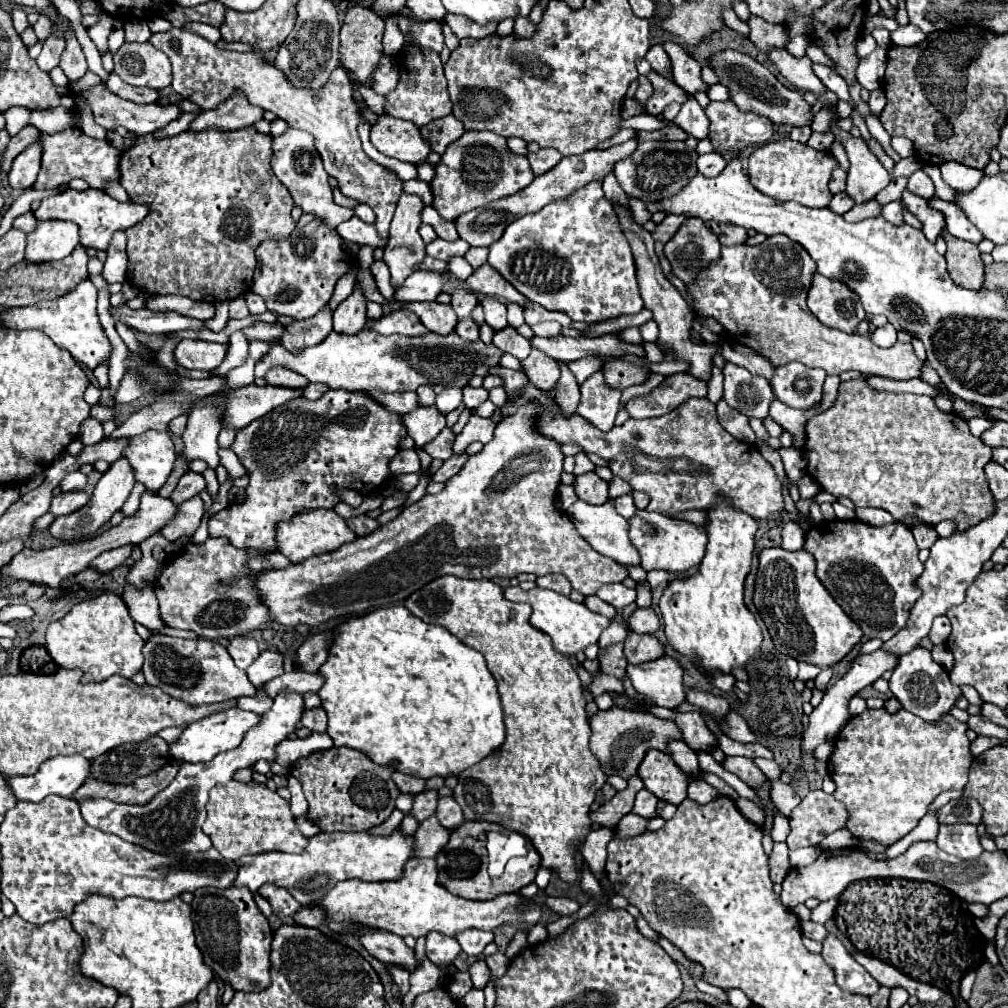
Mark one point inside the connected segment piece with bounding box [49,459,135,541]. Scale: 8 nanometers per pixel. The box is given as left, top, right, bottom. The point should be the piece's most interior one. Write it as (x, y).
(114, 487)

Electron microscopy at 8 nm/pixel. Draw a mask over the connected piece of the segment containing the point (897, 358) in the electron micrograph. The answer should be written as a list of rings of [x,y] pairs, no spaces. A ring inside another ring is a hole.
[[[773,235],[755,247],[723,247],[719,261],[711,263],[711,267],[707,265],[707,269],[687,285],[687,293],[693,297],[695,315],[715,319],[723,325],[727,337],[733,337],[733,343],[751,347],[773,367],[799,361],[807,367],[825,369],[827,375],[853,369],[897,381],[919,377],[925,361],[913,353],[911,343],[895,343],[883,349],[869,337],[847,335],[839,329],[825,327],[811,315],[807,309],[807,289],[811,287],[815,271],[815,261],[801,245],[785,235]]]

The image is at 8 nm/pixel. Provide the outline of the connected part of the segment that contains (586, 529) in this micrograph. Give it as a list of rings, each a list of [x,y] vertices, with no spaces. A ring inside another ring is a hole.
[[[579,499],[569,507],[567,515],[575,523],[577,531],[593,545],[595,551],[601,551],[603,555],[613,557],[621,565],[639,565],[639,551],[631,545],[627,537],[627,519],[615,511],[613,501],[607,501],[605,505],[589,505]]]

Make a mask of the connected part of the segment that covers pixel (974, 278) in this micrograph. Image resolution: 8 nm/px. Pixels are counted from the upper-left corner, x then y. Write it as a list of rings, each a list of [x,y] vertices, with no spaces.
[[[947,229],[941,231],[941,237],[947,243],[947,269],[951,279],[965,289],[981,289],[983,287],[983,261],[979,257],[979,249],[973,243],[951,237]]]

